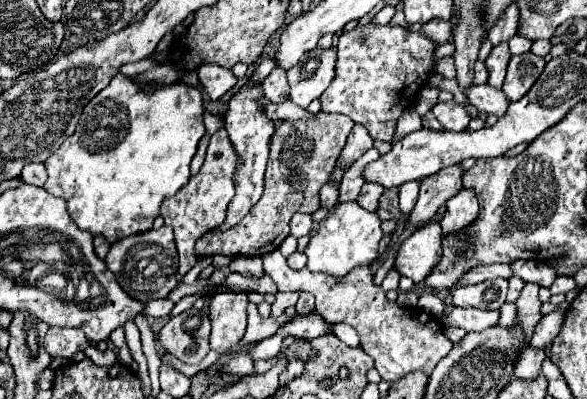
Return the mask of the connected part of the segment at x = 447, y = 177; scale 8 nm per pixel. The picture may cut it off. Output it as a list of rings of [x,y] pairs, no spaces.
[[[456,164],[440,170],[430,178],[424,178],[420,182],[418,202],[410,214],[410,224],[418,224],[434,218],[438,208],[462,190],[462,174],[464,170]]]

